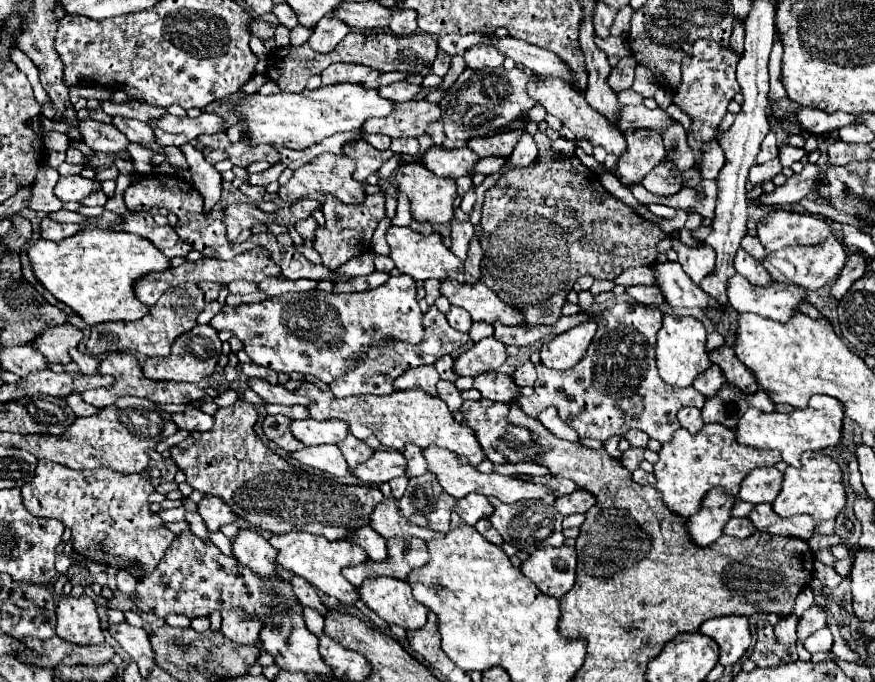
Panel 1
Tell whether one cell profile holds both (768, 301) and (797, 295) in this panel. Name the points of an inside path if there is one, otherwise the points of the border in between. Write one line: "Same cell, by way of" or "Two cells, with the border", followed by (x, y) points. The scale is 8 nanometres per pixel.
Same cell, by way of (784, 299)

